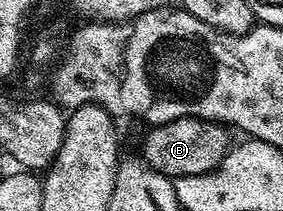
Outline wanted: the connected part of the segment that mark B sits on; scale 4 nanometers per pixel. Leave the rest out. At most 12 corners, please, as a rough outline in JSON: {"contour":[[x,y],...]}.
{"contour":[[221,122],[147,131],[143,158],[169,179],[214,172],[234,145]]}

